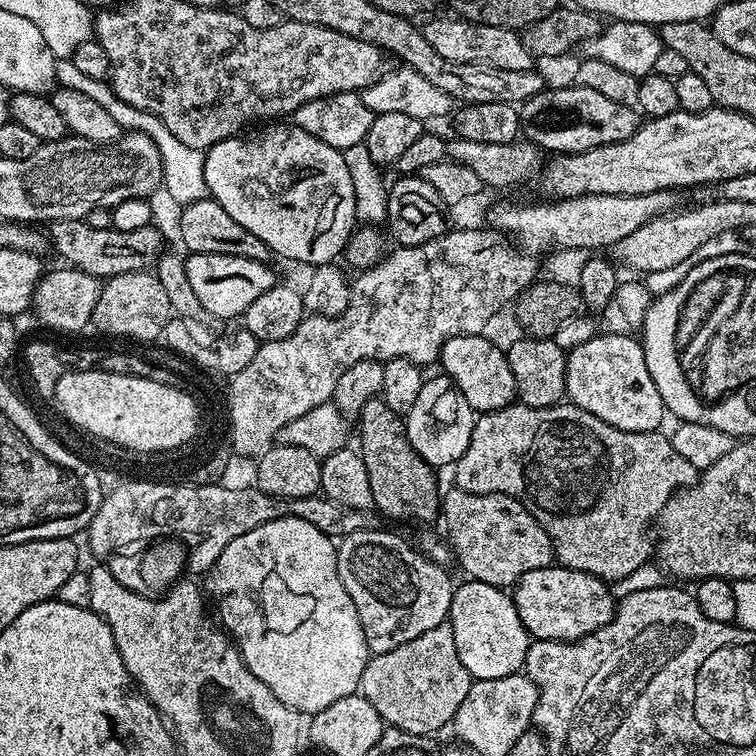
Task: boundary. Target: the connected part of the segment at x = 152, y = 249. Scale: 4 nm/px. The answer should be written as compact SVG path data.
M85 219L51 221L48 228L49 243L71 267L81 269L92 277L105 280L122 274L149 269L163 253L162 236L155 225L139 230L118 231L116 228L97 230Z

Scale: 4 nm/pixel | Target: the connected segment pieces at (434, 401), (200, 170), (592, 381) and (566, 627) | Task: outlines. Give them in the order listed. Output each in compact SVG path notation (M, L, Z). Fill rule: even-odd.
M443 374L437 376L429 377L424 382L417 401L404 418L408 441L421 460L432 468L446 465L449 467L460 460L469 446L476 417L476 413L453 381Z
M84 80L82 91L90 98L94 98L94 102L98 102L98 106L110 110L110 115L118 121L121 129L146 134L152 139L154 146L158 146L158 154L162 158L162 170L164 171L162 188L165 193L168 191L170 199L177 200L177 205L183 206L209 199L210 193L206 186L206 170L204 169L204 152L201 149L186 146L186 142L182 142L182 138L170 134L166 124L154 114L150 114L146 110L138 110L134 106L122 102L103 80Z
M597 334L569 351L567 358L564 390L577 408L610 422L610 426L618 426L618 430L654 432L661 427L666 409L650 370L646 370L644 345L637 337Z
M549 566L524 574L511 597L532 640L581 640L612 620L618 600L608 588L605 581L582 570Z

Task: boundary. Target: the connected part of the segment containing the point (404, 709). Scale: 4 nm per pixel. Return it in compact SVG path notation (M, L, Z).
M445 622L394 650L375 653L362 670L358 692L378 710L387 727L432 736L439 728L451 725L458 706L470 694L472 681L472 675L462 666L462 658L458 658L452 625Z

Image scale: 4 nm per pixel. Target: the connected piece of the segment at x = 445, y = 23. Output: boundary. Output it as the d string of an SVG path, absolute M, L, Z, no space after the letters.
M448 16L442 17L441 20L432 20L422 28L426 40L442 58L456 63L481 63L501 70L530 71L534 68L532 52L526 50L524 37L519 31L511 32L502 26L482 26L469 20Z

